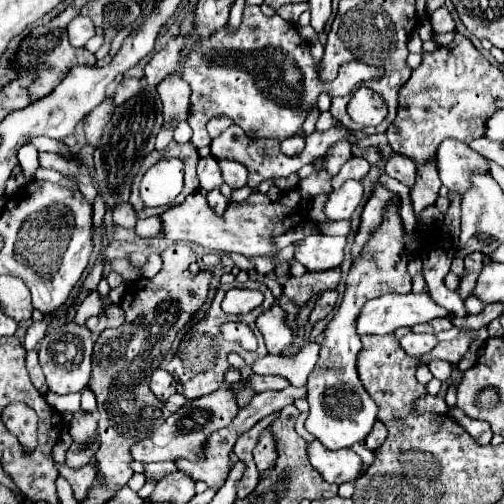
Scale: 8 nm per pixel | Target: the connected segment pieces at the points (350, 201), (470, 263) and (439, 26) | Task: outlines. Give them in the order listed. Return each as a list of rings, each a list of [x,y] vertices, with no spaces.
[[[348,180],[342,188],[334,190],[328,194],[328,202],[324,206],[324,214],[328,222],[338,222],[338,220],[348,220],[356,206],[362,202],[364,188],[358,180]]]
[[[472,252],[464,258],[464,268],[468,272],[480,272],[482,270],[482,260],[484,260],[484,256],[480,252]]]
[[[440,6],[434,14],[432,14],[432,28],[436,32],[454,32],[456,30],[456,22],[452,18],[452,14],[448,12],[446,6]]]

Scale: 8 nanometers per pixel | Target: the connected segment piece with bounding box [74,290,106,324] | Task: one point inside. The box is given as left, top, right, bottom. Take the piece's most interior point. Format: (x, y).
(93, 304)

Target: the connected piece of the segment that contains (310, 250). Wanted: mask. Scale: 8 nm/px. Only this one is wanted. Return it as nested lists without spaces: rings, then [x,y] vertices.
[[[310,234],[294,242],[294,258],[308,270],[328,270],[342,264],[344,258],[344,236]]]

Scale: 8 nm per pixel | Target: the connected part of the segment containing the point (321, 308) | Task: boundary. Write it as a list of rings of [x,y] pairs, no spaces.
[[[327,290],[321,293],[318,302],[316,302],[316,308],[310,313],[310,322],[316,324],[316,322],[324,320],[332,312],[332,308],[334,308],[334,304],[337,302],[337,297],[337,290]]]

